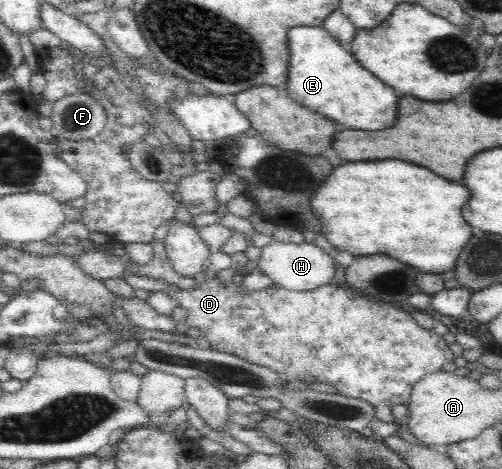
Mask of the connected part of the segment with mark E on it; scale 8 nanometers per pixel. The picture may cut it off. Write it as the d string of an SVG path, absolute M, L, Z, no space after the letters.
M298 25L288 31L288 73L284 90L308 110L340 123L343 128L378 131L396 121L396 93L362 67L348 46L334 39L323 25Z

